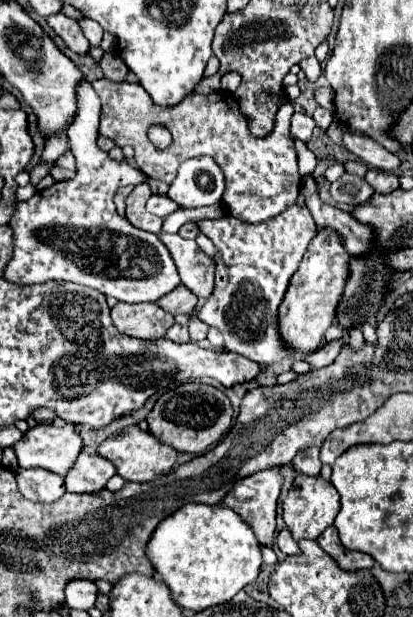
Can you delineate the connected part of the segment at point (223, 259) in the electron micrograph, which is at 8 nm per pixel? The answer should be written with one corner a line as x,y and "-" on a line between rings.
293,205
281,215
257,225
241,223
231,215
215,221
199,221
197,225
217,247
217,269
213,295
189,319
199,319
209,327
217,327
225,337
225,351
243,355
255,363
271,365
289,357
291,349
281,339
277,309
289,279
297,271
309,241
317,233
309,209

